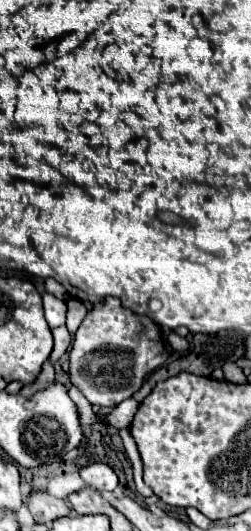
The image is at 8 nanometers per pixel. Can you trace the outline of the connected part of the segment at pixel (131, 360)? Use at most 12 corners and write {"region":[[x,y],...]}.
{"region":[[95,305],[75,333],[69,379],[117,407],[167,359],[159,327]]}

